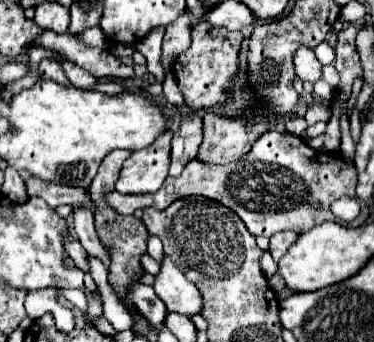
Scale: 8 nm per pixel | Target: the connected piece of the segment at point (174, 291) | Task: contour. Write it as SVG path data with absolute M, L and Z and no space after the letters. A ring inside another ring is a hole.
M165 257L165 261L161 263L161 273L155 277L153 287L169 311L191 317L201 313L203 309L199 289L171 263L169 257Z

